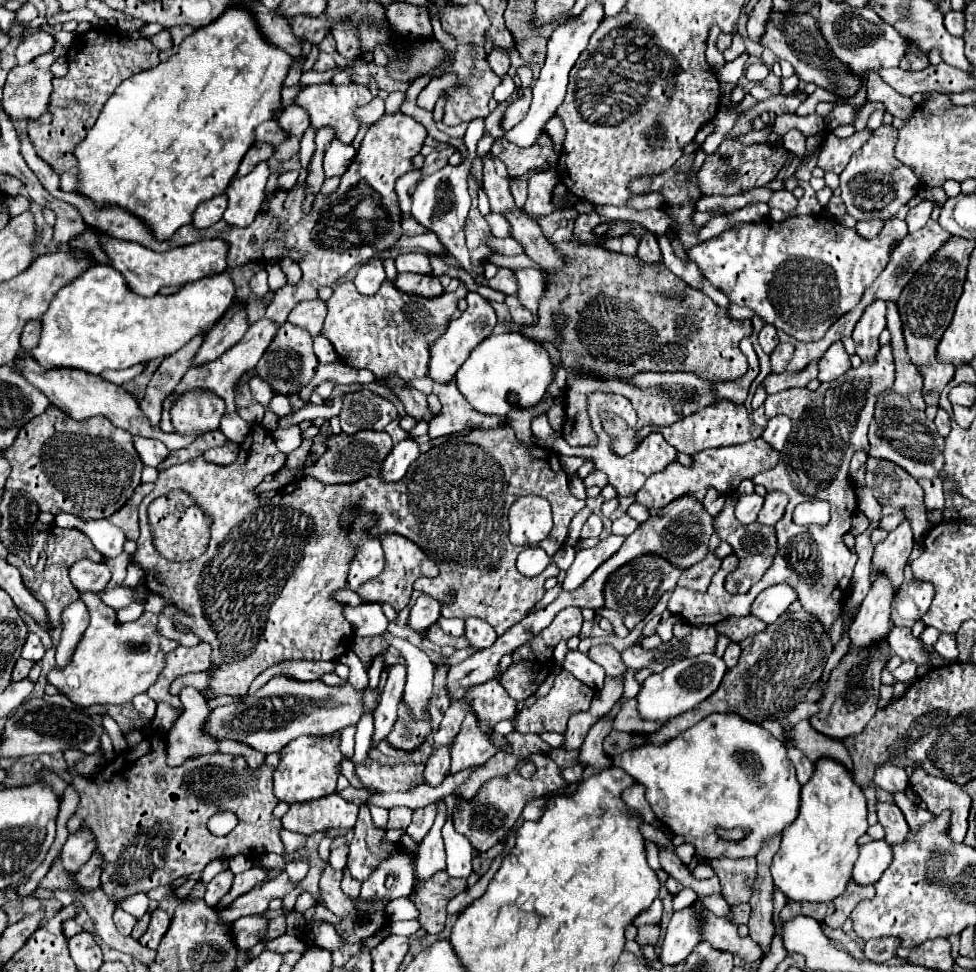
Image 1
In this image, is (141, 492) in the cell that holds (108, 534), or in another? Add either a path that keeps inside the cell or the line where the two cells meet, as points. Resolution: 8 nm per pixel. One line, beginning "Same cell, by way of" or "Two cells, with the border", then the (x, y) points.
Two cells, with the border (109, 518), (109, 520), (114, 525), (117, 525), (120, 529), (123, 529), (123, 532), (125, 533), (127, 540)

